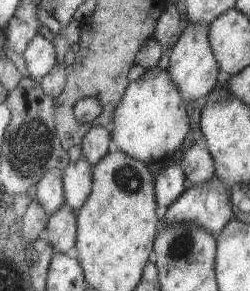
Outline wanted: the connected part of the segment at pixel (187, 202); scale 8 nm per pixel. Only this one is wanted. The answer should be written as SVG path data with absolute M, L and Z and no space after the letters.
M215 176L198 185L189 185L166 208L163 223L184 222L217 234L231 220L232 204L224 184Z

